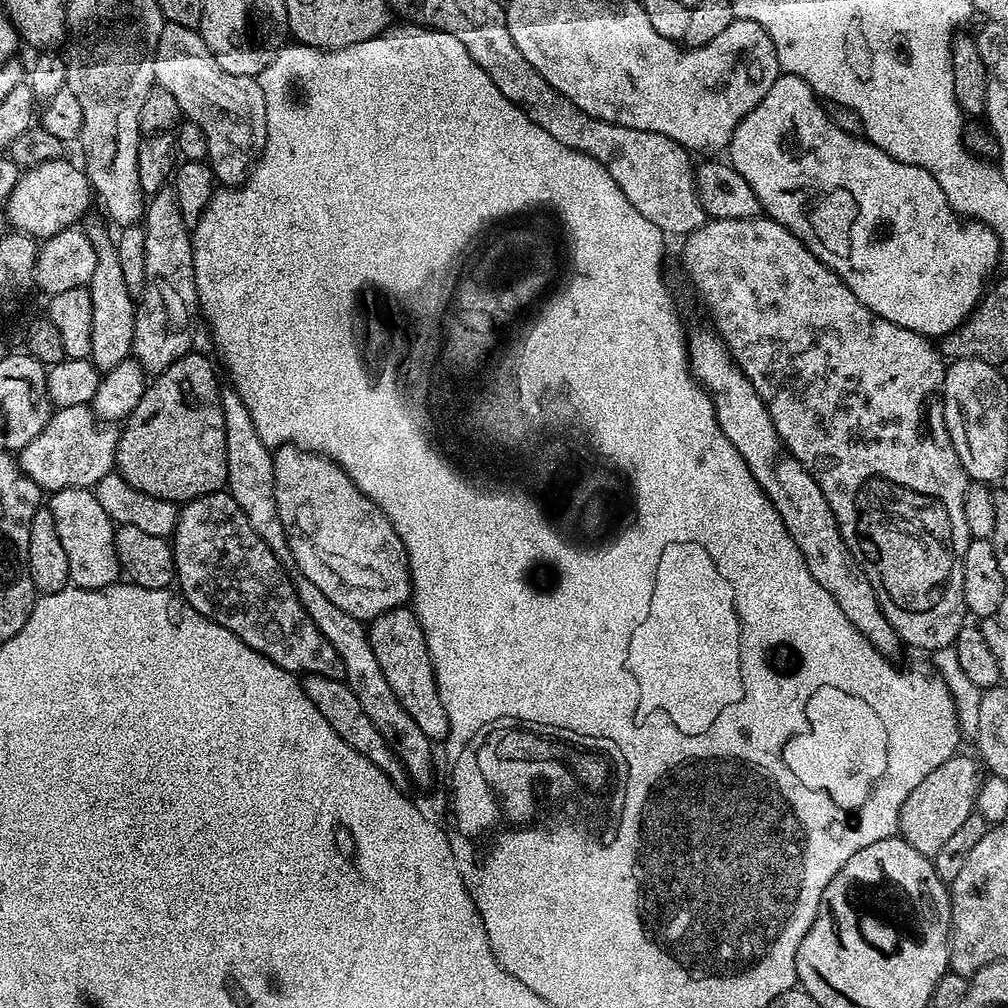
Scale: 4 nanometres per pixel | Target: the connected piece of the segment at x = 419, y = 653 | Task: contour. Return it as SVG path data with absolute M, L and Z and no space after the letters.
M408 606L395 608L374 617L367 625L367 630L374 658L378 658L378 666L382 666L382 674L386 674L386 682L390 682L390 690L394 690L398 702L402 702L406 714L414 718L414 723L421 728L422 734L426 734L428 740L447 741L450 722L446 718L446 710L442 710L442 698L438 698L426 634L422 634L422 626L416 621L415 612Z

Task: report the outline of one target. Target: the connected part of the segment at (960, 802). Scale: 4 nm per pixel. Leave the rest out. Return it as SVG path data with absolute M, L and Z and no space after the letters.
M963 754L952 756L931 774L926 774L921 784L910 790L906 802L902 802L898 835L910 846L914 846L918 854L934 858L938 850L942 850L942 845L962 827L962 822L974 815L976 795L982 783L982 768L973 760Z

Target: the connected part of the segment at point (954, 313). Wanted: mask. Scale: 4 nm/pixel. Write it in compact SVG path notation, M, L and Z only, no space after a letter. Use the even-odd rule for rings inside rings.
M781 74L776 79L774 86L770 86L770 94L766 94L766 98L762 98L762 102L758 102L758 106L754 110L750 110L750 114L746 114L746 118L742 118L742 122L734 130L730 145L731 152L732 168L738 170L738 174L742 174L742 178L746 178L746 182L750 182L750 190L754 190L754 194L758 194L758 202L763 215L769 220L778 222L786 230L790 230L790 234L797 236L827 268L834 270L834 274L838 274L838 278L842 278L842 282L846 282L846 286L850 286L854 298L858 298L858 302L862 302L862 306L866 306L874 314L886 318L886 322L894 322L894 326L914 330L920 336L929 338L939 338L954 331L976 309L986 291L984 279L995 270L996 264L1001 263L1000 240L996 233L991 232L984 224L969 222L967 219L957 216L950 206L946 194L942 194L942 186L938 186L938 182L934 182L934 174L930 174L918 166L898 162L893 156L886 154L886 150L874 146L867 138L857 138L838 130L838 126L834 126L834 122L824 113L820 97L802 78Z

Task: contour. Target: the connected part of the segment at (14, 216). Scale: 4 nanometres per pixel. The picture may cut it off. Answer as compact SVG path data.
M44 160L41 164L34 165L29 172L28 169L21 171L18 186L14 186L6 205L6 219L13 229L22 231L27 236L47 238L67 228L77 227L81 223L79 220L87 214L92 200L94 204L92 183L89 182L83 167L76 165L75 168L68 160Z

